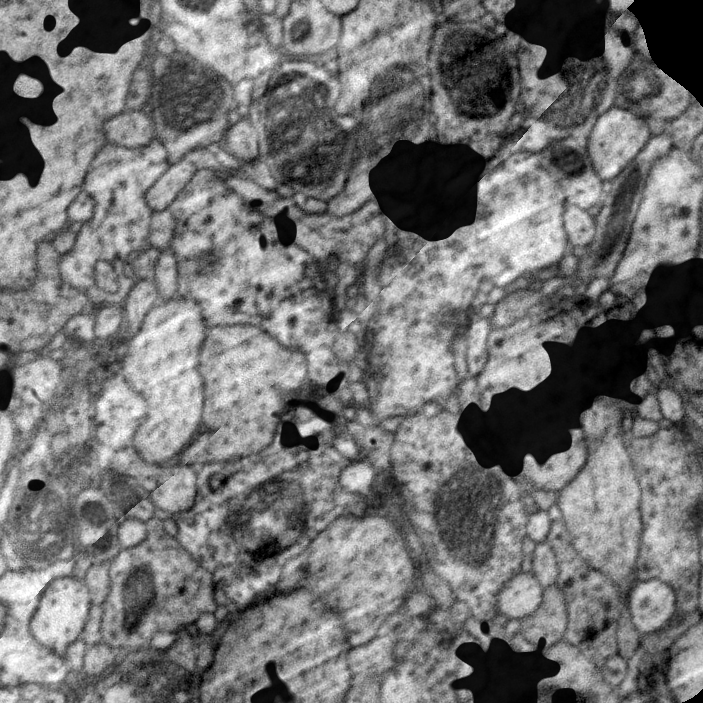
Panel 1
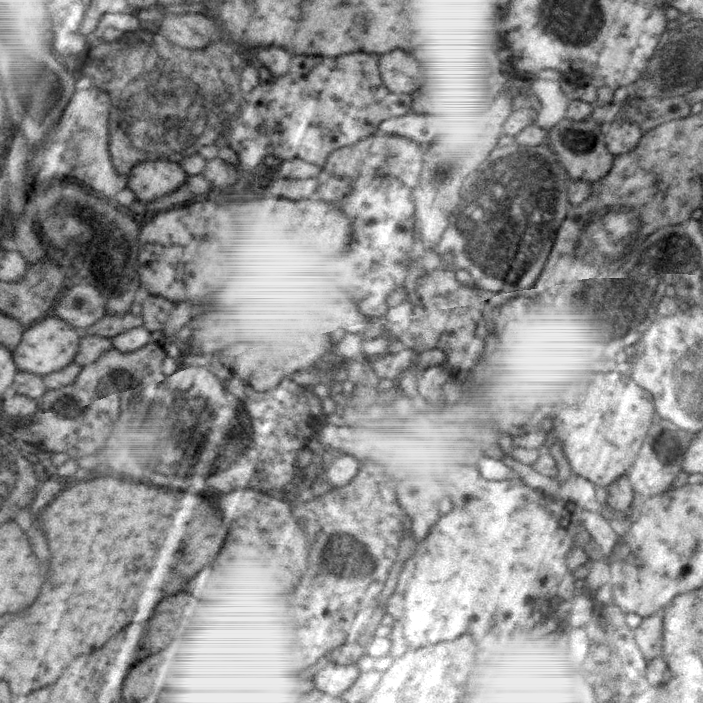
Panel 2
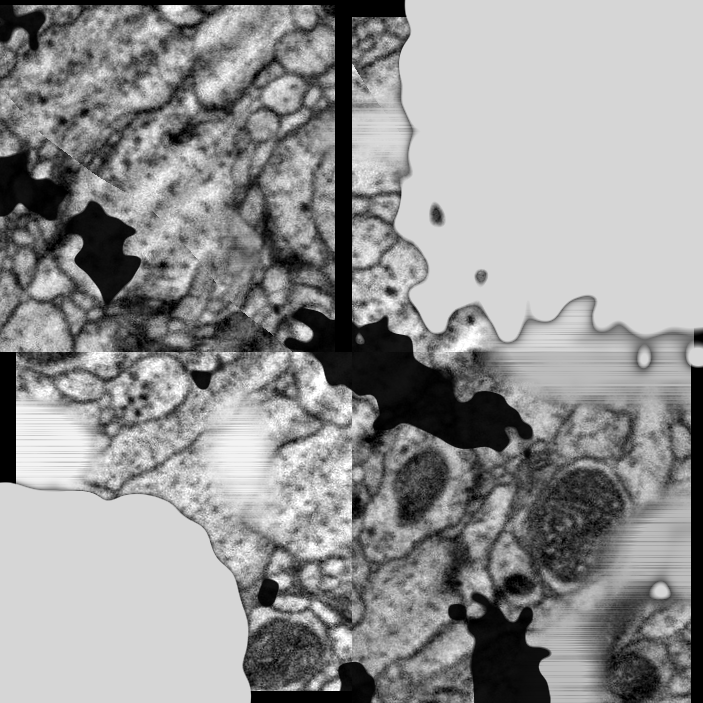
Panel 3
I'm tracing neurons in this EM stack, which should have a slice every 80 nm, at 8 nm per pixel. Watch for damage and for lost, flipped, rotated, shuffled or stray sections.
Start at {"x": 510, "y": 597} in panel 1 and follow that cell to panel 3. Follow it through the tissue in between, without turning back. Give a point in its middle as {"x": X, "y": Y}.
{"x": 284, "y": 95}

